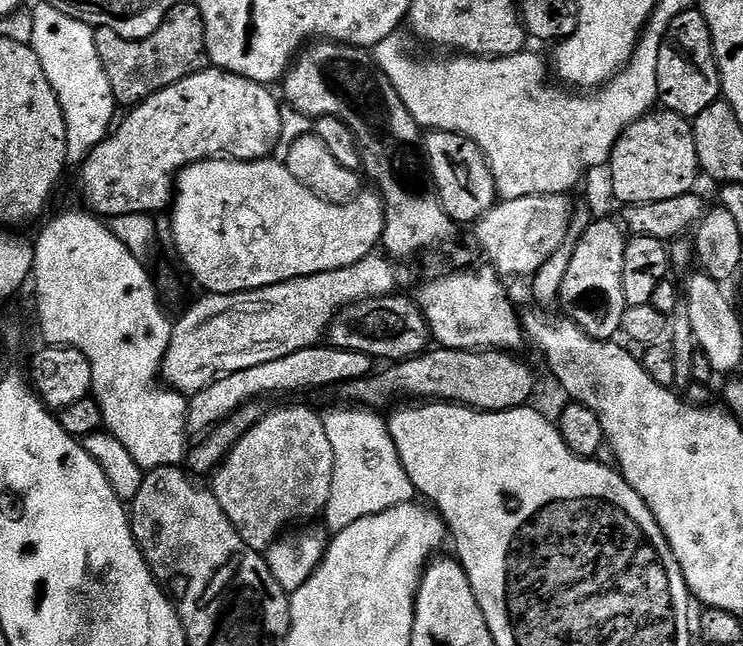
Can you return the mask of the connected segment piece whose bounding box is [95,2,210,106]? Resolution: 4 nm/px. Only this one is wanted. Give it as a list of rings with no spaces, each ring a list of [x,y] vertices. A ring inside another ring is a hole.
[[[190,2],[173,3],[158,30],[141,40],[122,38],[109,28],[97,27],[95,31],[98,57],[102,60],[106,77],[113,87],[114,98],[120,106],[135,106],[158,90],[190,74],[204,71],[210,64],[204,19],[198,6]]]

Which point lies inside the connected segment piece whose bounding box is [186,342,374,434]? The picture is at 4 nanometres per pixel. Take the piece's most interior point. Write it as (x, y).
(317, 367)

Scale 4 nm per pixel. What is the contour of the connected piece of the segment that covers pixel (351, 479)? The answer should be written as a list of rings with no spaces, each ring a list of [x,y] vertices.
[[[344,406],[333,412],[323,413],[326,426],[326,438],[330,438],[330,450],[334,450],[334,482],[330,486],[328,505],[322,513],[322,520],[328,523],[327,531],[335,534],[346,530],[358,518],[366,518],[370,514],[380,514],[382,510],[390,510],[399,504],[410,504],[417,499],[416,487],[410,482],[410,474],[402,466],[398,458],[398,450],[388,433],[388,422],[379,411],[369,410],[364,406]]]

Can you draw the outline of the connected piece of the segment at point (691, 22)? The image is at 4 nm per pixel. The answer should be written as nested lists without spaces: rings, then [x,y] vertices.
[[[693,6],[678,14],[662,38],[662,50],[658,50],[659,103],[667,111],[694,118],[716,100],[721,99],[720,71],[712,49],[712,35],[706,18]]]

